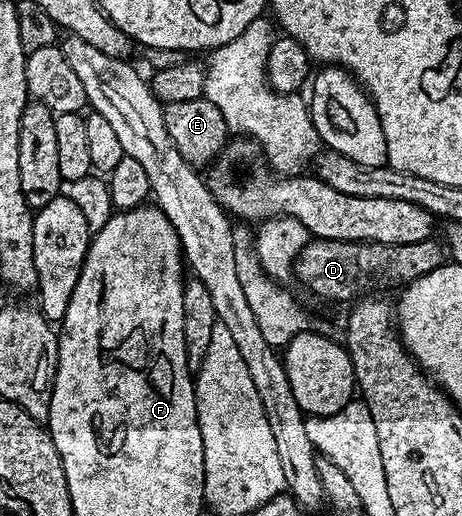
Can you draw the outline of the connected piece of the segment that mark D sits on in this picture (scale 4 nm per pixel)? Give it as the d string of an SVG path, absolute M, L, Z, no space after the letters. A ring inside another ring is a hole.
M311 238L293 261L293 276L323 300L354 301L370 293L367 292L370 288L391 288L394 284L406 286L440 268L445 263L445 248L437 240L432 238L412 244L369 244L357 240Z

